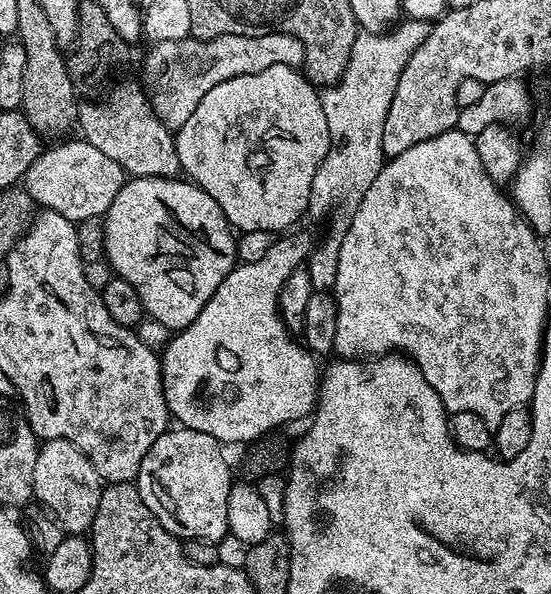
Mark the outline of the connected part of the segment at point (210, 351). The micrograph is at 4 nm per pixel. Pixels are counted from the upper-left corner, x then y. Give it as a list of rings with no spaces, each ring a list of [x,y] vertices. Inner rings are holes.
[[[298,232],[280,235],[275,244],[265,250],[261,262],[236,263],[225,282],[217,286],[213,298],[205,302],[201,314],[162,345],[163,393],[176,425],[201,430],[201,434],[217,438],[224,446],[246,445],[274,433],[282,424],[291,424],[314,413],[321,368],[315,365],[316,357],[296,337],[296,341],[291,337],[294,335],[283,323],[279,311],[279,295],[289,274],[304,267],[313,252],[310,238]]]

